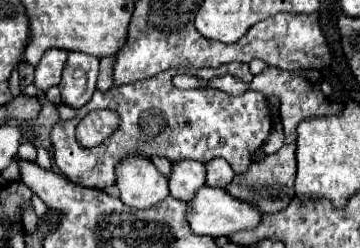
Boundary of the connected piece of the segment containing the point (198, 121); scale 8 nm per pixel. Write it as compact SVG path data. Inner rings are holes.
M235 61L235 63L215 67L215 69L213 67L167 69L145 81L113 87L107 93L95 91L91 101L77 111L75 119L61 121L53 127L53 133L51 133L53 161L63 171L63 175L69 181L83 187L107 189L115 185L115 163L121 161L125 155L133 155L133 153L141 153L147 157L161 155L161 157L167 157L169 161L193 159L199 163L207 163L215 157L223 157L233 167L235 173L243 173L249 167L253 151L265 143L272 129L273 120L265 95L249 89L247 93L233 97L211 87L181 91L173 87L171 83L175 73L189 73L203 81L211 81L213 77L219 77L225 73L231 73L245 83L251 83L253 79L249 65ZM93 109L117 111L119 129L101 145L85 149L75 139L75 127L77 127L77 121L83 119Z

